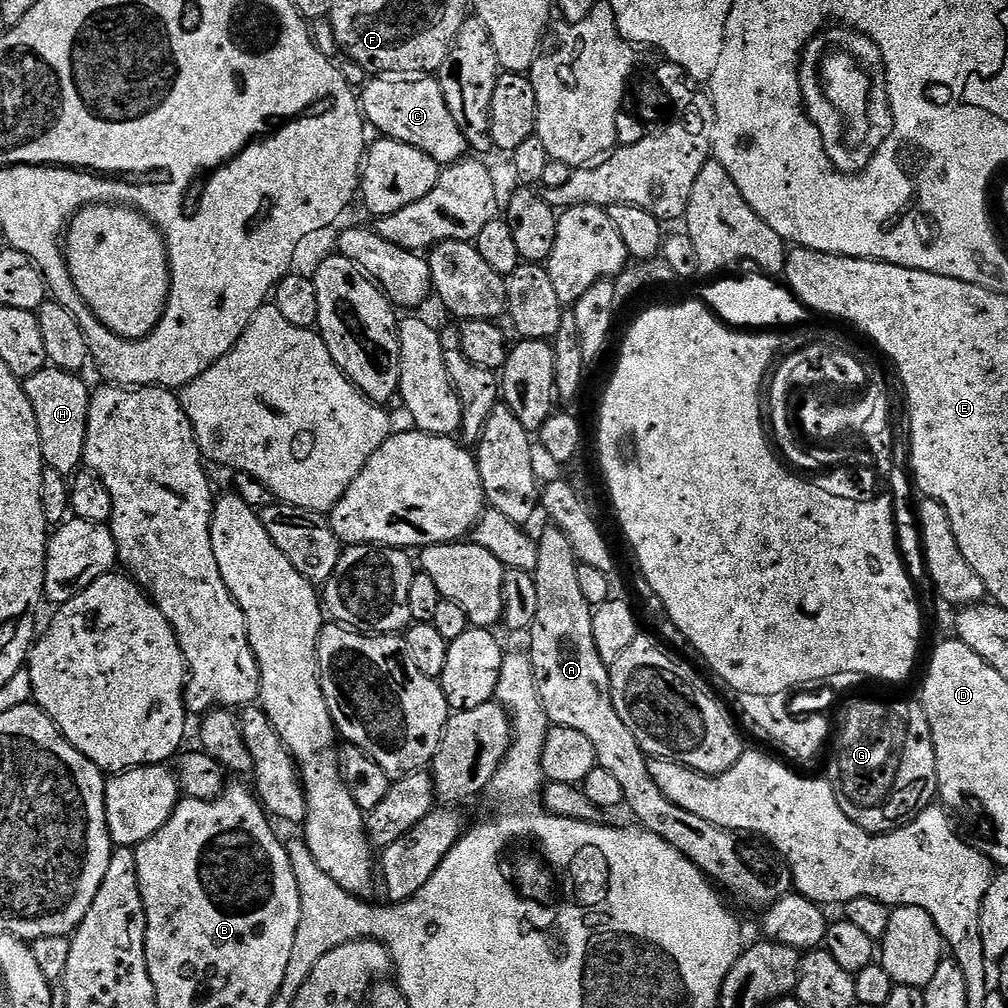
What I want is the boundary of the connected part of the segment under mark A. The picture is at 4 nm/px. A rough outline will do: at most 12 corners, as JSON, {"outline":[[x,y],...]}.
{"outline":[[539,533],[532,669],[549,725],[578,730],[637,825],[729,897],[793,891],[748,848],[658,790],[618,718],[570,538]]}

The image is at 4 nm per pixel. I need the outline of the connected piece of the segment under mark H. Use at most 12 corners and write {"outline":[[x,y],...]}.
{"outline":[[46,366],[23,381],[44,467],[81,471],[90,388]]}

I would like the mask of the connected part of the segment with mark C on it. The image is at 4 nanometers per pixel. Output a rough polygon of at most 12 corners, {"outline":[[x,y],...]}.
{"outline":[[372,78],[359,93],[381,137],[441,166],[469,151],[439,79]]}

